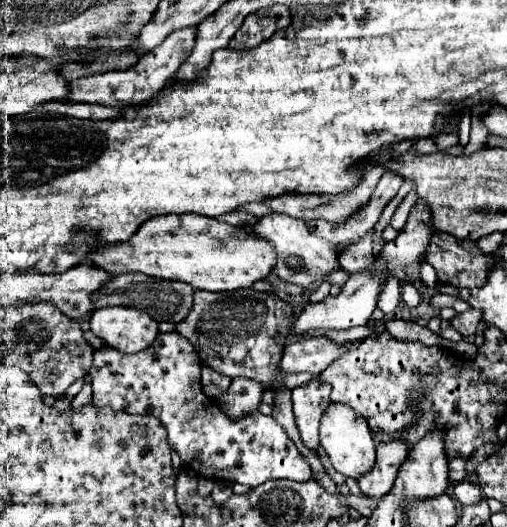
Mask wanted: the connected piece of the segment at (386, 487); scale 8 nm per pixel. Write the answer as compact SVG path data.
M402 438L376 444L376 464L370 472L358 478L358 486L366 496L380 498L388 494L394 486L396 472L408 456L408 442Z

